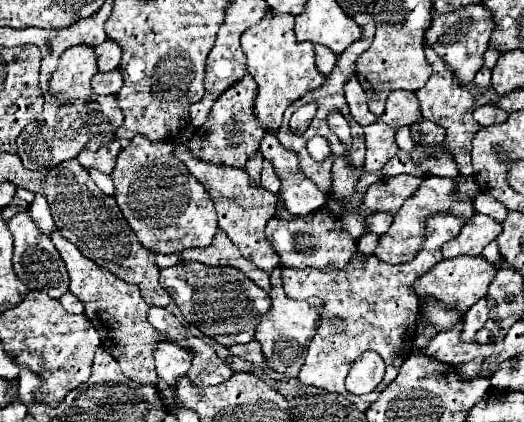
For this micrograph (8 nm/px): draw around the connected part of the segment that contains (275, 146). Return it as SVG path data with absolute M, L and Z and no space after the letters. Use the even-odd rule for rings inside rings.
M276 134L264 135L260 142L260 152L268 162L272 162L274 172L280 178L280 198L292 216L306 216L326 204L328 196L322 194L310 178L306 178L306 174L298 168L298 156L284 148Z

